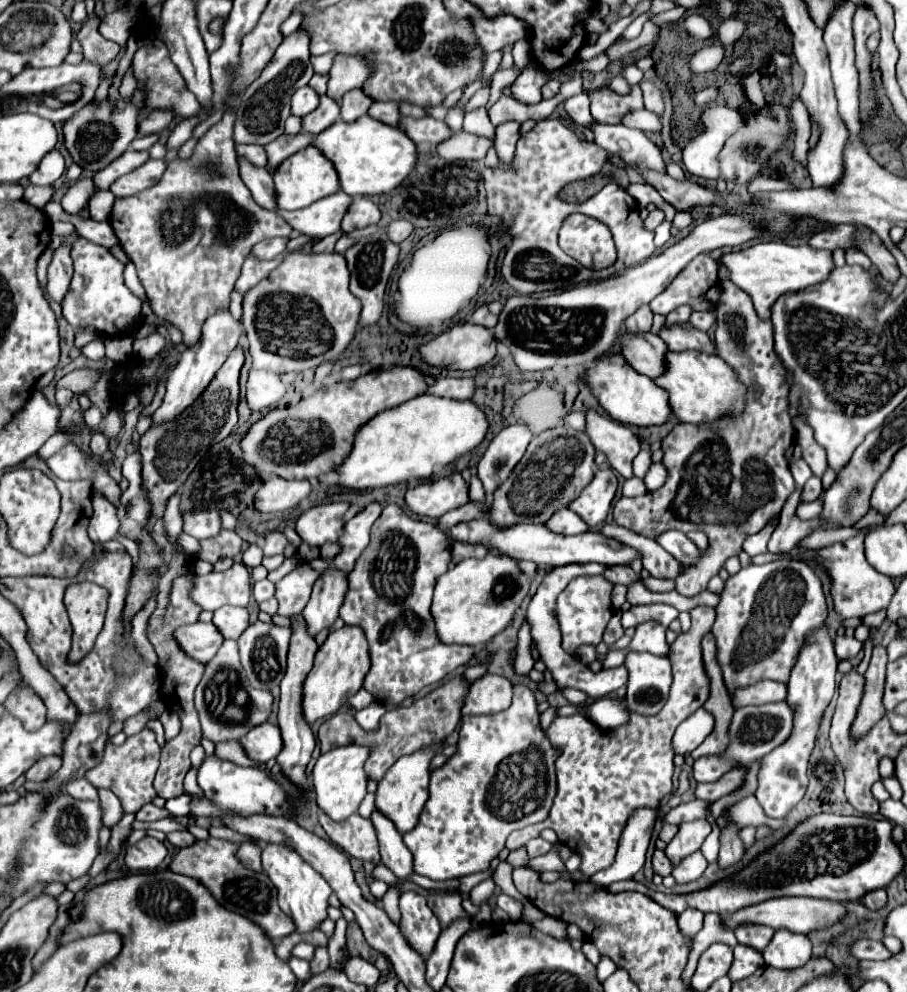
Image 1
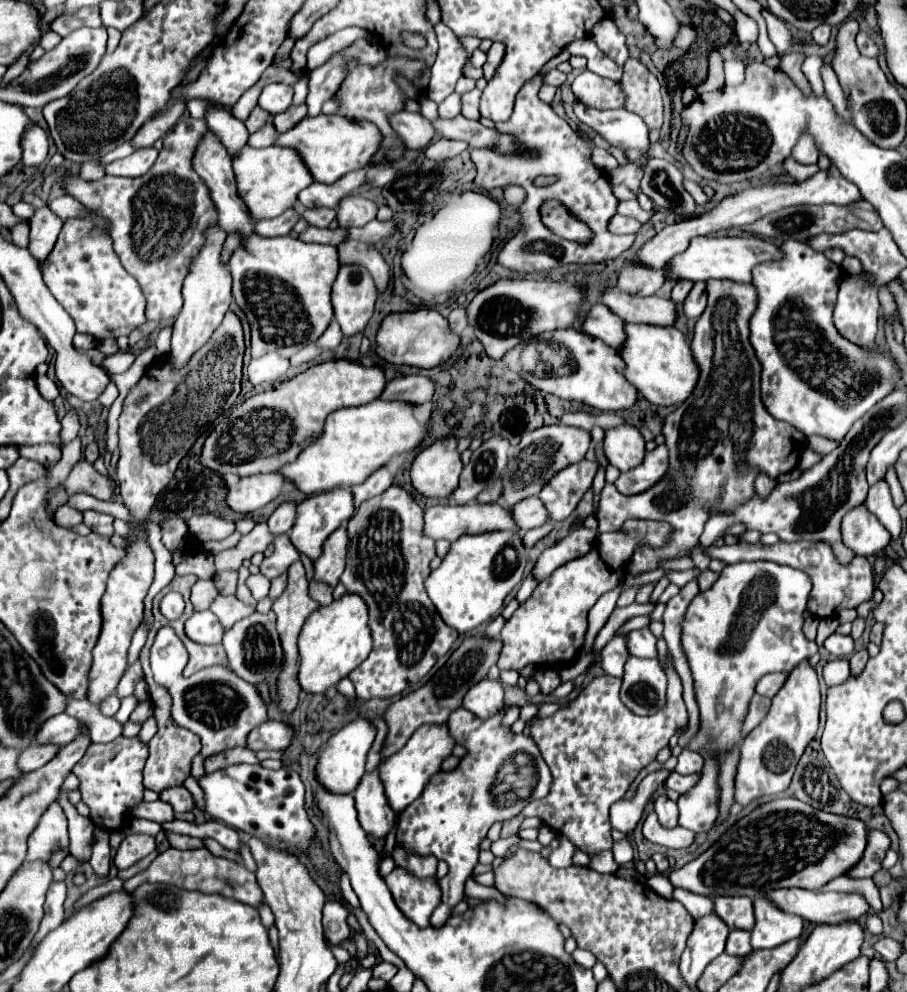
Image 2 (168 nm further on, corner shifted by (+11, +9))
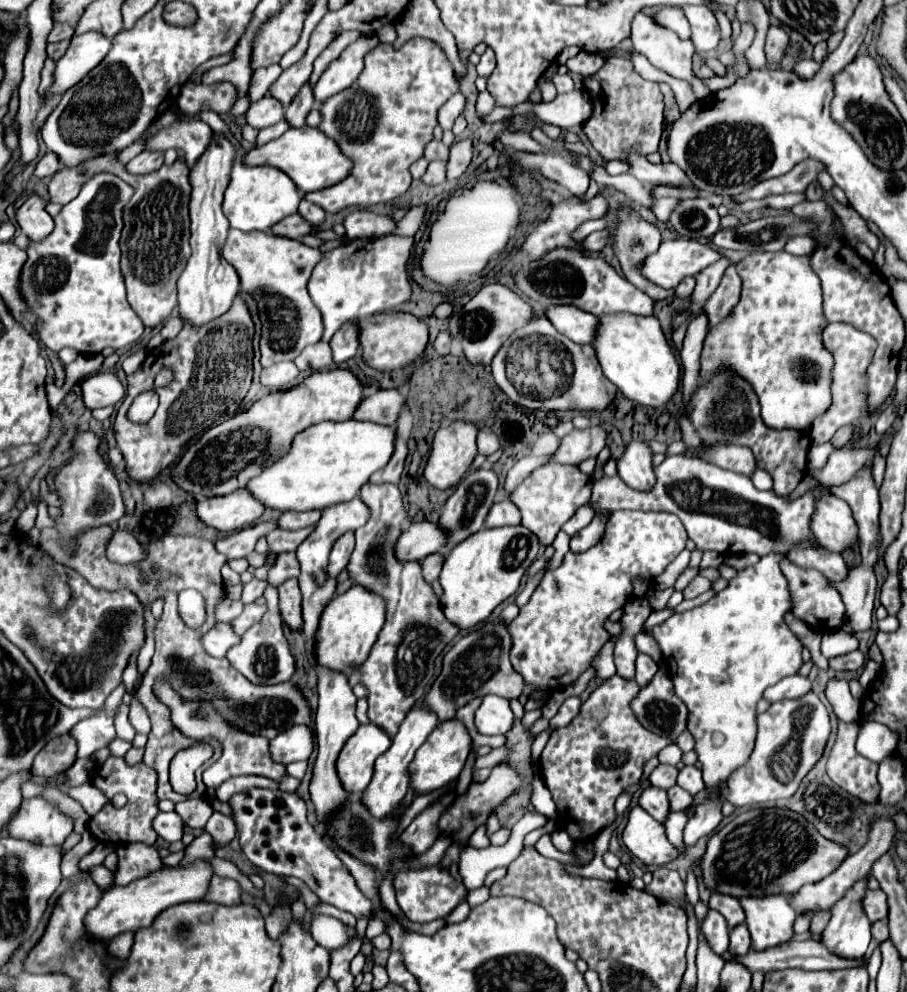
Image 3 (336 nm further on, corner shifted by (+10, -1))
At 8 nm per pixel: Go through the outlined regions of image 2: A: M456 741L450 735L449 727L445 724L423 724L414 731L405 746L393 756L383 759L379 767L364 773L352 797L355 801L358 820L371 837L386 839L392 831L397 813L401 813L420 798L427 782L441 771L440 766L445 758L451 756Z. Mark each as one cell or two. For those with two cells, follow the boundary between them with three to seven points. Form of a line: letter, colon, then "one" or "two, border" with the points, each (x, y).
A: two, border (379, 767), (378, 774), (383, 784), (385, 796), (389, 801), (389, 806), (396, 813)

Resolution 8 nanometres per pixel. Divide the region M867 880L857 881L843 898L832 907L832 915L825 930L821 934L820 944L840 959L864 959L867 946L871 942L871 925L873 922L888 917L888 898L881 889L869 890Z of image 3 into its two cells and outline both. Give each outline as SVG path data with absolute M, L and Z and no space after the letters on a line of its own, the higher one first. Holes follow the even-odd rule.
M867 880L857 881L843 898L832 907L832 915L825 930L821 934L820 944L832 954L837 955L840 959L859 960L864 959L867 952L867 946L871 942L871 925L872 922L867 919L865 911L862 909L861 900L865 891L868 890Z
M881 889L865 891L861 906L872 923L888 917L888 898Z

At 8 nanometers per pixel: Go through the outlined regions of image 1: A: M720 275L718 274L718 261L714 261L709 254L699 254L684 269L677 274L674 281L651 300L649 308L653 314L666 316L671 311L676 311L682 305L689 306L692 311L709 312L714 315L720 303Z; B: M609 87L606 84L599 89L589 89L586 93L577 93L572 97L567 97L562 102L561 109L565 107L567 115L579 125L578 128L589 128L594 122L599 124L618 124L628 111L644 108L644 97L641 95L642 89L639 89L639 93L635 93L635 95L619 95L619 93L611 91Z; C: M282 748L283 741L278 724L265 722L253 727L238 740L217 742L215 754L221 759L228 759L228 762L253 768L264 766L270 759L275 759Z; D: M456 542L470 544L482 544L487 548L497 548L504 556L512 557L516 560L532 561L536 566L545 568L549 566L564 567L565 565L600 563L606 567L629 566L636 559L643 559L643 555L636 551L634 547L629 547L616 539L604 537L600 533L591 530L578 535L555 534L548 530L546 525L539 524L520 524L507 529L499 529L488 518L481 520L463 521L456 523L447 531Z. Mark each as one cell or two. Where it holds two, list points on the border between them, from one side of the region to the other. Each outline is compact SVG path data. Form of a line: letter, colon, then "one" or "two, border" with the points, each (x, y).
A: one
B: two, border (586, 93), (589, 99), (589, 111), (594, 121)
C: two, border (238, 740), (237, 742), (243, 750), (261, 765)
D: one

